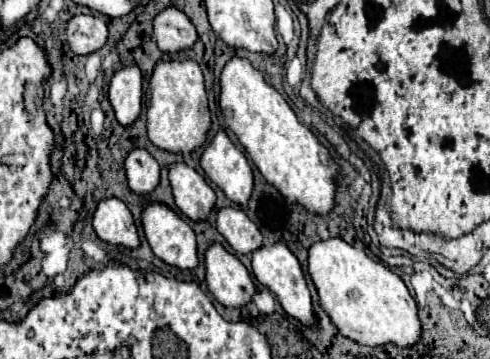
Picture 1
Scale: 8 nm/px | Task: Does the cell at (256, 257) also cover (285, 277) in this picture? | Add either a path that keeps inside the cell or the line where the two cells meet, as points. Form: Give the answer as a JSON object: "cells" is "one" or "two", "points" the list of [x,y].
{"cells":"one","points":[[285,272]]}

